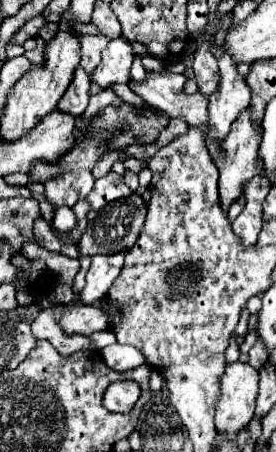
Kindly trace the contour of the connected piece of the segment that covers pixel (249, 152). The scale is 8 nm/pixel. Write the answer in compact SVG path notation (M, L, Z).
M246 109L238 121L232 125L230 135L224 139L222 145L222 157L214 157L214 165L220 171L220 179L218 179L218 195L220 195L220 205L222 211L228 213L228 207L242 195L242 185L246 185L246 181L250 181L250 177L258 175L260 167L258 167L258 147L260 147L260 135L256 133L254 125L250 123L250 111Z

